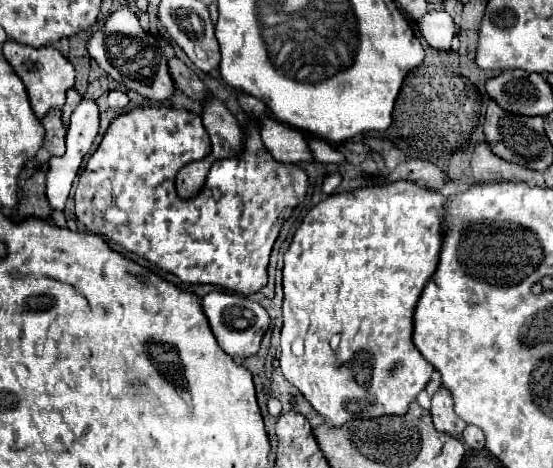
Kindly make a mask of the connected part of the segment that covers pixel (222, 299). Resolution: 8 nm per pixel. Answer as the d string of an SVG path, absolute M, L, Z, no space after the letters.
M209 292L203 300L205 316L211 324L211 330L219 342L219 346L233 358L237 356L251 356L259 350L261 338L269 328L269 314L265 308L247 296L241 294L229 294L229 292Z

